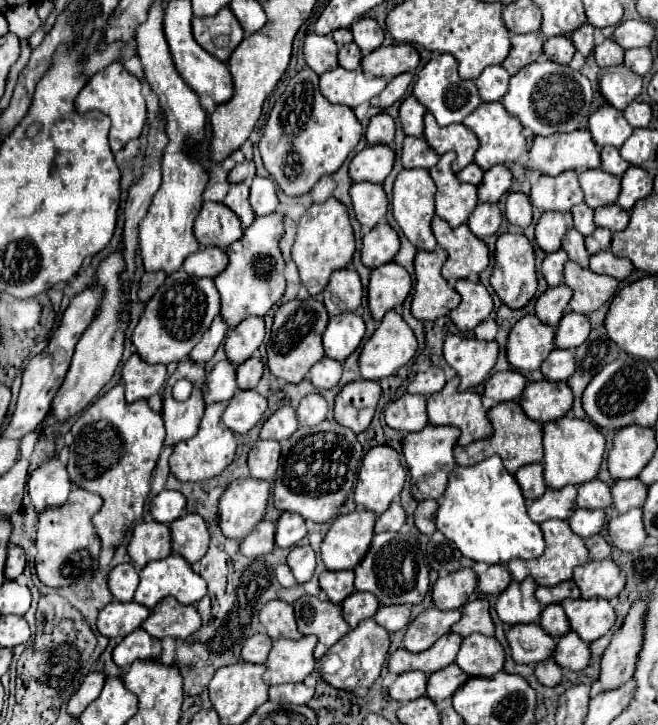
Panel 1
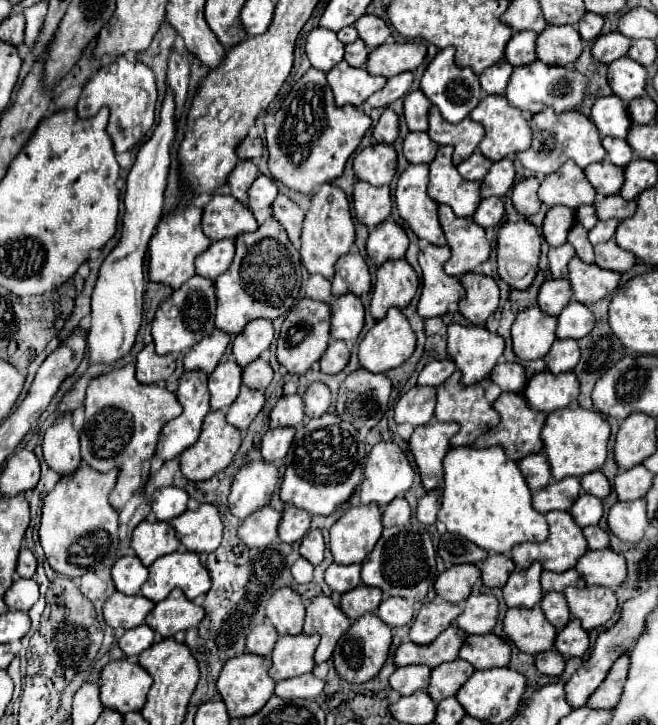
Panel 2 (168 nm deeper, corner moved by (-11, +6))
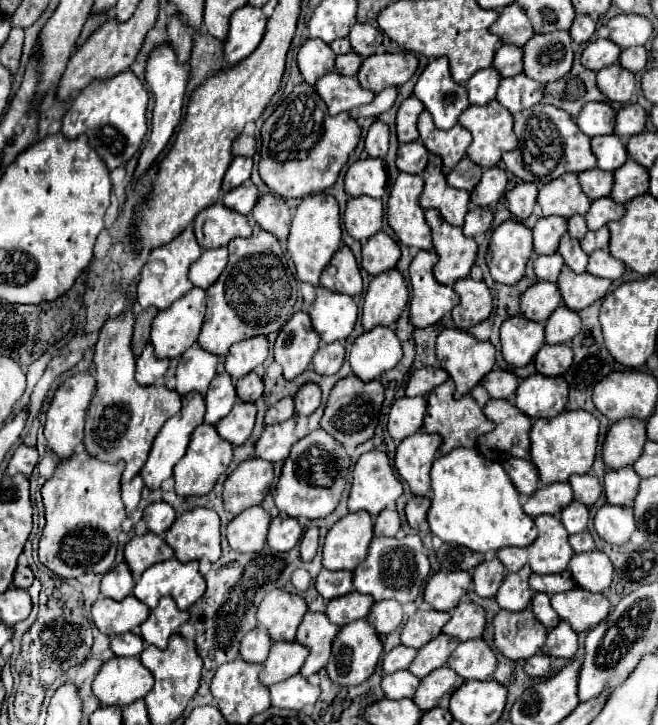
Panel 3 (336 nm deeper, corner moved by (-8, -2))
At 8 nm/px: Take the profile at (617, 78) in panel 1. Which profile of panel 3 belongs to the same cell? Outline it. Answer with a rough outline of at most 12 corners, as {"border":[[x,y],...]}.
{"border":[[618,62],[596,76],[598,90],[612,102],[636,94],[636,78]]}

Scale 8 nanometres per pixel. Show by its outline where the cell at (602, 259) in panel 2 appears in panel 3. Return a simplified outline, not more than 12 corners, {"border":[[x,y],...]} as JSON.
{"border":[[596,250],[588,258],[588,274],[616,280],[624,264],[608,250]]}

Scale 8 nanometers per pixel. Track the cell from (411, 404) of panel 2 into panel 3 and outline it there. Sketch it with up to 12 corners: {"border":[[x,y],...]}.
{"border":[[398,398],[388,434],[398,442],[422,430],[426,400]]}

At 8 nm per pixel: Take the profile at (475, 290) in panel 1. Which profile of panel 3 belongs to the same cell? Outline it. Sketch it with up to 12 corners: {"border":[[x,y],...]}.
{"border":[[456,280],[456,328],[470,330],[490,316],[492,296],[482,280]]}

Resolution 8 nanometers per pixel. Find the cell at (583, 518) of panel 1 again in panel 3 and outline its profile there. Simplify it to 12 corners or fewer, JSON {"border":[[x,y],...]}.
{"border":[[570,502],[560,520],[568,534],[584,532],[588,508]]}

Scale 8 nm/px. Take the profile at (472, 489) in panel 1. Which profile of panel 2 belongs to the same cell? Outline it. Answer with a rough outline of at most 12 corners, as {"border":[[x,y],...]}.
{"border":[[503,446],[451,448],[439,520],[487,552],[549,524]]}

